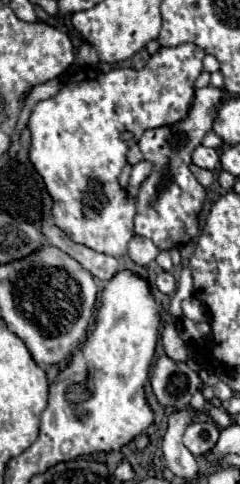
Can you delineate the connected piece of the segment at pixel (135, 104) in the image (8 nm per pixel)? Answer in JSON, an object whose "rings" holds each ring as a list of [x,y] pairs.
{"rings":[[[181,44],[177,48],[161,48],[143,70],[113,68],[111,72],[83,70],[75,74],[65,86],[47,100],[33,106],[27,128],[31,132],[29,158],[35,170],[43,176],[47,192],[53,198],[55,224],[77,244],[85,244],[101,254],[123,256],[127,242],[133,238],[135,198],[119,186],[119,174],[127,164],[129,144],[123,138],[139,138],[149,128],[169,126],[183,120],[195,94],[195,80],[203,70],[205,52],[195,44]]]}

